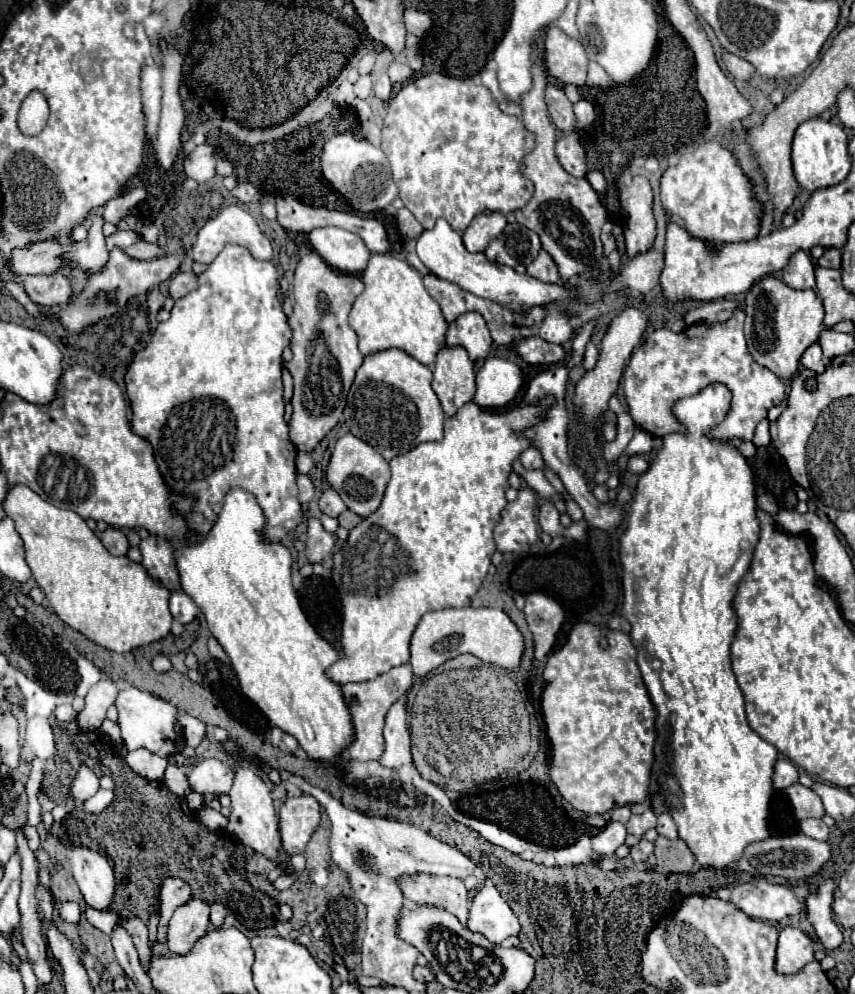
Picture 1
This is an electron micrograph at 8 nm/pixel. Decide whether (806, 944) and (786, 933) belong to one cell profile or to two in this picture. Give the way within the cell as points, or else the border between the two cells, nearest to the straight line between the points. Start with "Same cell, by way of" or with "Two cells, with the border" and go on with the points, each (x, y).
Same cell, by way of (794, 944)

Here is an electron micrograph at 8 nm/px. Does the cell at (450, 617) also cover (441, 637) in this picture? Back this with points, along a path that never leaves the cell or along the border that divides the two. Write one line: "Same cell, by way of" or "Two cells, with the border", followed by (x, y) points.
Same cell, by way of (438, 626)

